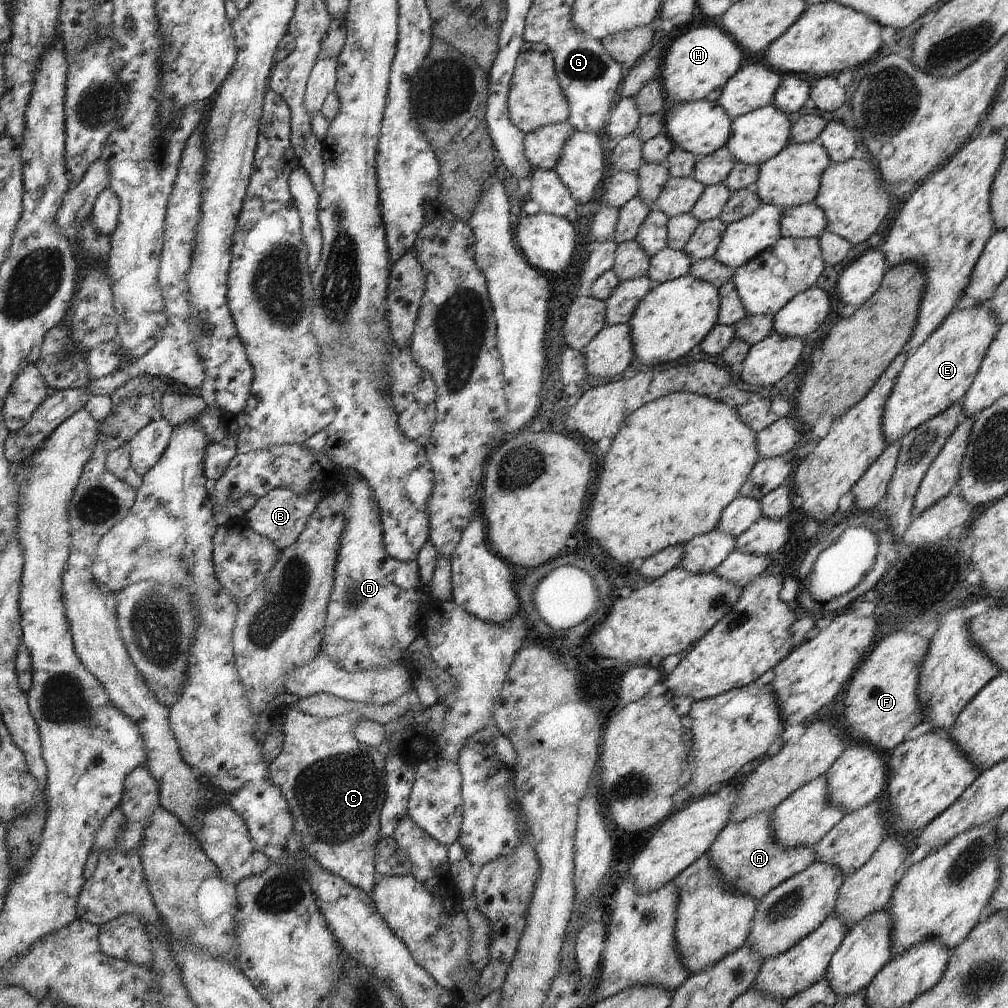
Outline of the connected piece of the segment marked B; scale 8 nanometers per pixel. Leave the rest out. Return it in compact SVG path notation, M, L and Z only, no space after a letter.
M285 487L273 489L256 500L256 506L246 513L246 522L253 532L268 538L278 552L281 552L284 548L296 543L300 533L307 528L307 523L317 510L326 491L328 491L328 487L323 492L313 490L308 494L294 494L292 490L287 490Z

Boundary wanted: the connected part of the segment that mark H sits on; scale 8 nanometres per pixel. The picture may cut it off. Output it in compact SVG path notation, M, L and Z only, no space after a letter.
M702 26L676 38L663 53L664 68L660 80L667 102L718 101L723 87L740 70L742 50L720 26Z

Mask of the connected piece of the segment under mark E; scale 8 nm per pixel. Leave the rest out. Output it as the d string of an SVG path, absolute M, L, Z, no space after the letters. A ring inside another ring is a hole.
M988 301L976 303L972 309L956 309L920 348L910 353L884 406L882 432L887 444L901 440L910 430L963 399L974 383L999 326Z

